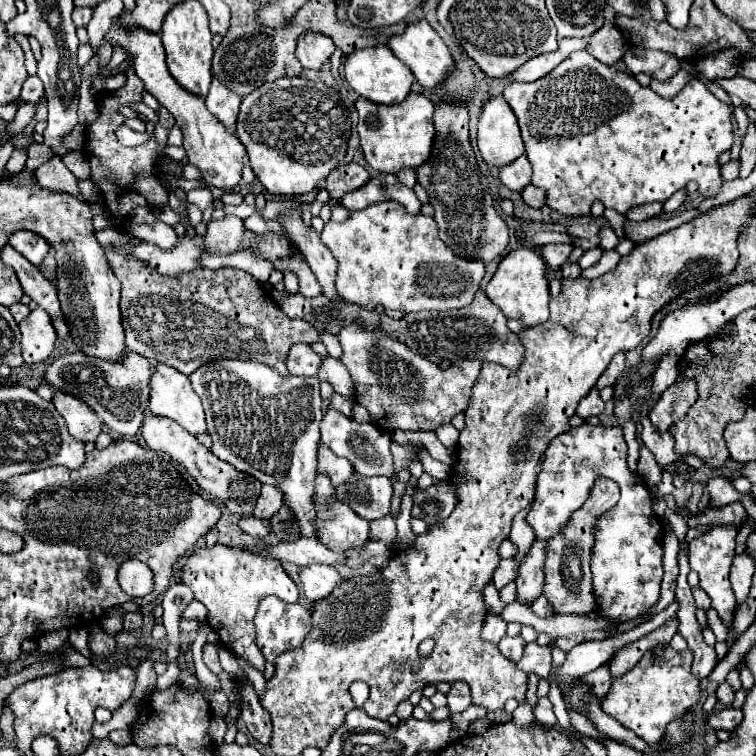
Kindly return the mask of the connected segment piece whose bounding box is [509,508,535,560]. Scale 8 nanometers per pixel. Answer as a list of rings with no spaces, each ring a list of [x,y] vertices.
[[[527,508],[527,510],[523,510],[523,512],[519,512],[519,514],[515,516],[513,528],[511,528],[511,536],[509,536],[509,540],[515,542],[517,548],[519,548],[519,552],[517,552],[517,558],[519,558],[519,560],[523,560],[527,548],[529,548],[529,546],[533,544],[533,540],[535,540],[535,532],[533,532],[533,528],[527,524],[527,520],[525,520],[527,514],[529,514],[529,510],[531,510],[531,508]]]

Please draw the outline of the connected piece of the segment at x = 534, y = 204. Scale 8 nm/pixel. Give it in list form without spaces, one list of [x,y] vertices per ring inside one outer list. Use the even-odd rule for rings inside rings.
[[[527,186],[523,192],[521,192],[521,196],[523,196],[523,202],[527,204],[527,206],[531,206],[531,208],[543,208],[545,206],[545,196],[543,196],[543,190],[541,188],[535,188],[535,186]]]

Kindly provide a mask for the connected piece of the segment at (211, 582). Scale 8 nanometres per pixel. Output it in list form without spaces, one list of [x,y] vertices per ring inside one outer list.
[[[215,544],[213,548],[201,548],[191,552],[181,568],[179,578],[193,590],[195,598],[205,604],[207,624],[213,632],[217,632],[221,644],[233,654],[247,658],[257,670],[263,672],[265,660],[255,644],[253,626],[253,616],[257,612],[259,600],[269,594],[285,602],[297,602],[299,598],[299,590],[281,568],[281,562],[275,562],[273,558],[269,560],[261,554],[257,556],[255,552],[249,552],[245,548]]]

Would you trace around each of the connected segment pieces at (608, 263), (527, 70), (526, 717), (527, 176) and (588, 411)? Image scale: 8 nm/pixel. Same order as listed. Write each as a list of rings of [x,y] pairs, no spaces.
[[[605,252],[603,254],[603,258],[595,264],[595,266],[591,266],[591,268],[587,268],[587,270],[583,270],[583,278],[587,278],[587,280],[593,280],[593,278],[597,278],[597,276],[603,276],[605,272],[609,272],[611,268],[615,268],[615,264],[619,262],[619,254],[617,252]]]
[[[569,38],[569,40],[563,40],[559,44],[559,48],[551,54],[543,54],[543,56],[535,56],[531,60],[527,60],[527,64],[523,64],[523,68],[515,70],[511,74],[511,80],[515,82],[535,82],[543,76],[547,76],[557,64],[561,64],[571,52],[575,50],[583,50],[585,48],[585,40],[583,38]]]
[[[523,700],[523,702],[517,706],[517,710],[513,712],[513,722],[515,722],[517,726],[529,726],[531,722],[535,722],[533,708],[531,708],[531,704],[529,704],[527,700]]]
[[[525,156],[511,162],[509,166],[503,166],[499,172],[499,180],[509,188],[521,192],[531,182],[531,164]]]
[[[591,388],[591,392],[579,402],[579,408],[577,408],[577,414],[585,420],[589,416],[599,416],[605,408],[605,402],[601,400],[599,396],[599,390],[597,388]]]

